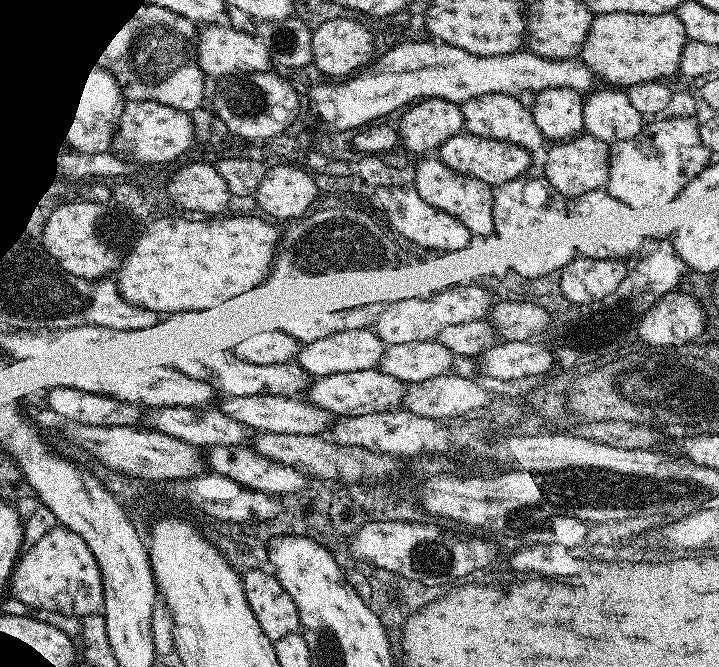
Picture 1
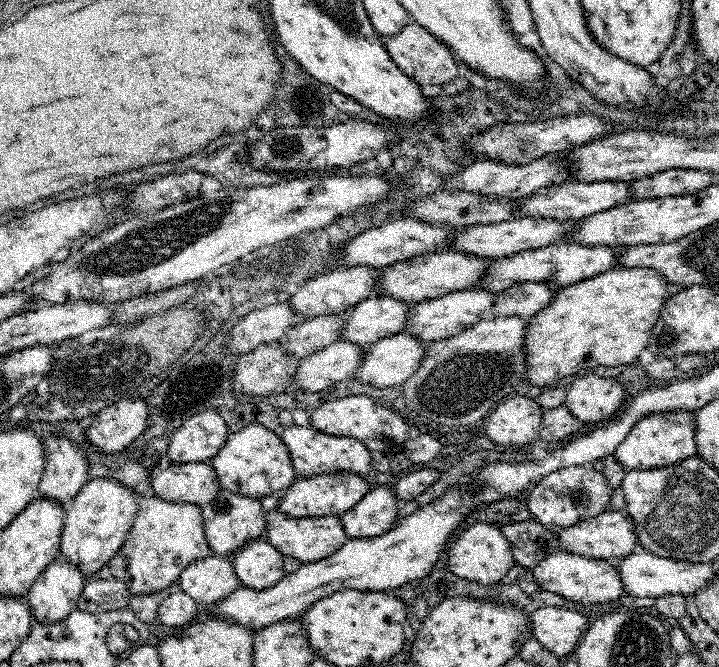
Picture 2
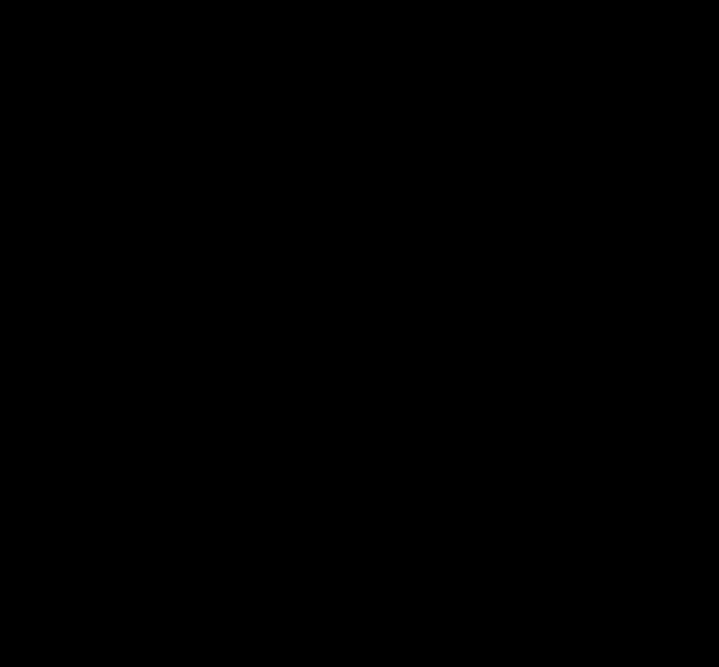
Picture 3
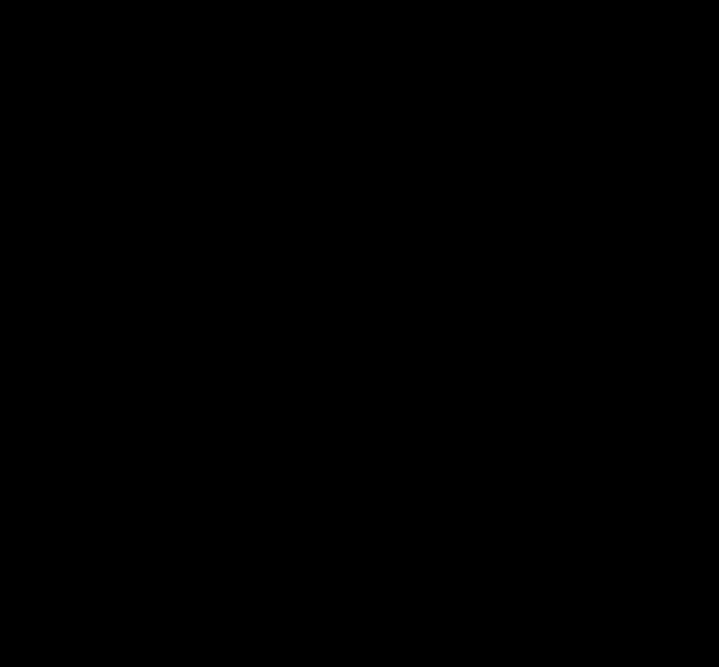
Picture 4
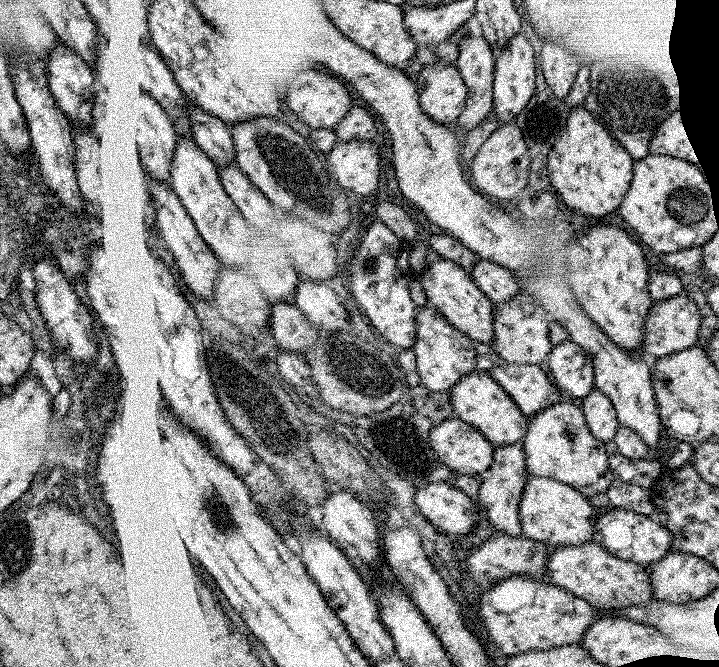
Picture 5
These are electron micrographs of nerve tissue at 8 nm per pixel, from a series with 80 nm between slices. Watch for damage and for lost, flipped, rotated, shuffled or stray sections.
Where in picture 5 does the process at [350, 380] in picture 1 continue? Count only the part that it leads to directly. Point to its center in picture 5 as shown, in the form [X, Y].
[196, 181]

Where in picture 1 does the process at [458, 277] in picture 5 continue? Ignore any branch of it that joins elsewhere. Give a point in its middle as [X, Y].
[494, 161]

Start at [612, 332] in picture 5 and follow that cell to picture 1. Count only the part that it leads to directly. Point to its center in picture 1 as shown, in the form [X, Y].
[481, 15]

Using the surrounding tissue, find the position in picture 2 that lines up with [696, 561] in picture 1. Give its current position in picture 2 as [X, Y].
[11, 213]

